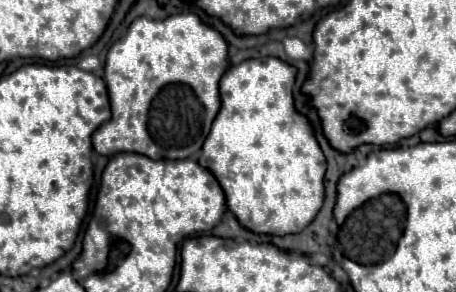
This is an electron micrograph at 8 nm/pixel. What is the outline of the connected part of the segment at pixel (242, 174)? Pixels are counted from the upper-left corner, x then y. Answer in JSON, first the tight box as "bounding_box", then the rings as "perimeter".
{"bounding_box":[198,59,326,235],"perimeter":[[[250,59],[230,67],[220,79],[220,111],[202,145],[198,163],[208,169],[226,195],[226,207],[238,223],[258,235],[300,233],[318,213],[324,201],[326,159],[306,117],[296,113],[292,101],[296,69],[270,59]]]}

